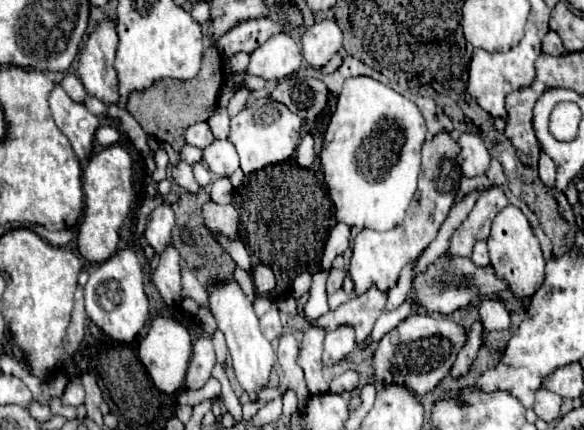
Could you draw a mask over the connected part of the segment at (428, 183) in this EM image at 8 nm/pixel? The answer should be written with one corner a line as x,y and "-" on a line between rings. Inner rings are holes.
440,132
434,140
424,142
422,146
422,172
418,178
418,192
408,208
404,222
388,232
362,230
354,238
352,260
350,260
350,278
354,282
354,292
364,294
370,286
378,286
378,290
388,292
396,286
398,276
404,266
412,264
420,258
420,254
428,248
428,244
436,238
442,222
446,220
456,190
460,186
460,166
456,162
460,146
450,138
448,132

